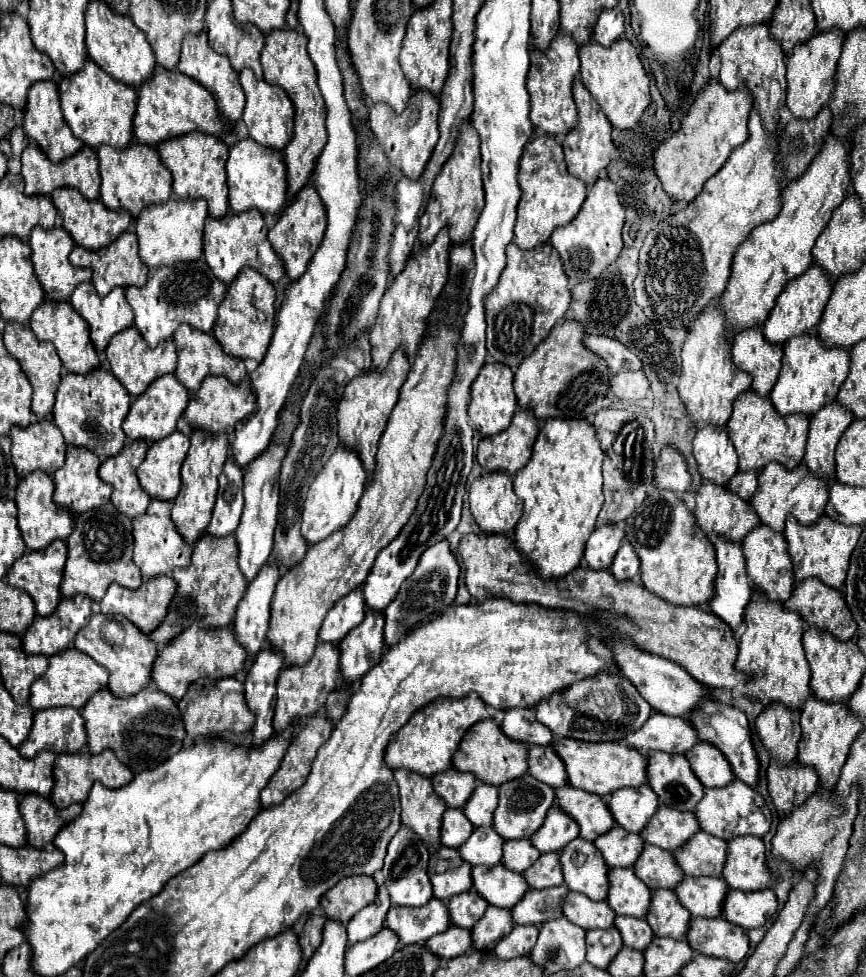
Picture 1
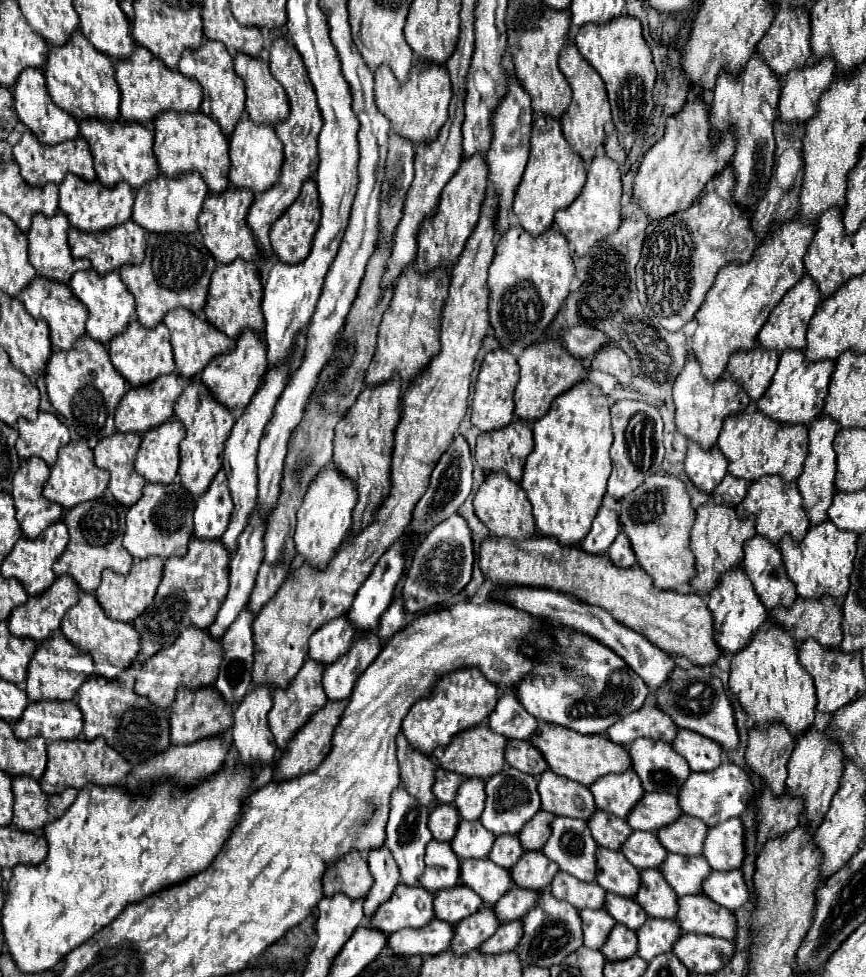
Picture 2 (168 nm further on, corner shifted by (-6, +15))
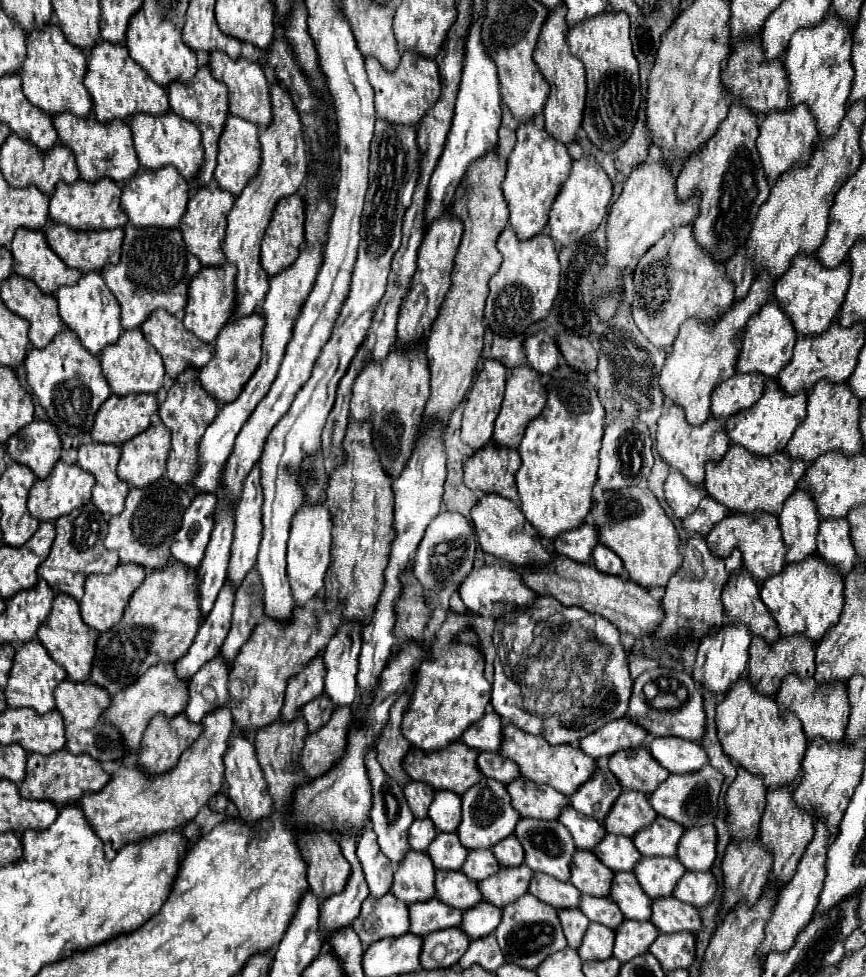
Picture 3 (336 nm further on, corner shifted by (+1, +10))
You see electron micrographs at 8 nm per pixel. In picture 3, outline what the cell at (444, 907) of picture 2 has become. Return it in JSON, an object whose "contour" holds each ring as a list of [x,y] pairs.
{"contour":[[[426,900],[426,902],[416,902],[408,906],[410,914],[410,934],[416,936],[426,936],[436,930],[446,930],[458,926],[462,920],[462,910],[450,910],[450,906],[442,906],[442,902]]]}

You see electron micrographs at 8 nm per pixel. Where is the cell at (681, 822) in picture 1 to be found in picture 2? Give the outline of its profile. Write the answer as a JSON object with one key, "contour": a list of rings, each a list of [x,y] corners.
{"contour":[[[645,793],[627,817],[627,823],[639,831],[653,831],[675,823],[683,815],[679,799],[671,793]]]}

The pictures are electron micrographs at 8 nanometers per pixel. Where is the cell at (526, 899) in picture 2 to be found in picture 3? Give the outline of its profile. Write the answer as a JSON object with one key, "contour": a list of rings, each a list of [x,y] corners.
{"contour":[[[478,902],[474,908],[470,908],[462,914],[462,922],[458,928],[470,940],[482,938],[482,936],[494,932],[494,926],[498,926],[498,918],[502,916],[500,912],[502,912],[500,908],[490,906],[488,902]]]}

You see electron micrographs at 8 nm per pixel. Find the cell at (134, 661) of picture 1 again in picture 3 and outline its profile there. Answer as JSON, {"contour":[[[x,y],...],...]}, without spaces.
{"contour":[[[58,592],[52,602],[52,610],[48,618],[38,628],[38,640],[48,650],[50,658],[66,670],[66,678],[72,682],[84,682],[86,674],[90,674],[90,660],[94,658],[94,638],[98,638],[96,630],[90,630],[80,618],[80,604],[70,598],[70,594]]]}

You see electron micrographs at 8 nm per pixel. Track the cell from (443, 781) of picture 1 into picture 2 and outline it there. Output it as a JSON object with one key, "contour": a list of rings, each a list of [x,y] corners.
{"contour":[[[443,767],[437,769],[437,781],[433,785],[433,793],[437,797],[439,803],[451,803],[457,795],[457,789],[459,785],[465,781],[465,777],[453,773],[453,771],[447,771]]]}

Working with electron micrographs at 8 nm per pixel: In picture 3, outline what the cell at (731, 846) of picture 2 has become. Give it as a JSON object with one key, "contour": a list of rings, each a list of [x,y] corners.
{"contour":[[[712,824],[692,826],[686,830],[678,842],[676,858],[686,870],[706,872],[716,858],[716,830]]]}

